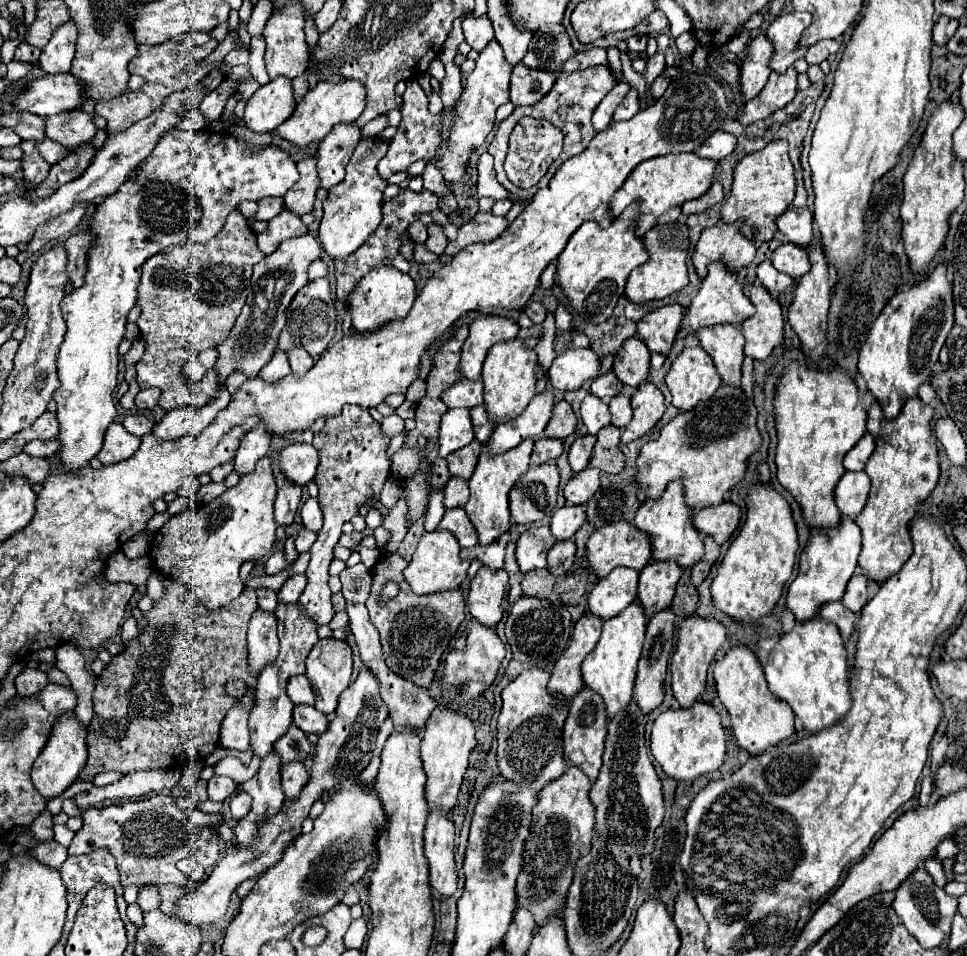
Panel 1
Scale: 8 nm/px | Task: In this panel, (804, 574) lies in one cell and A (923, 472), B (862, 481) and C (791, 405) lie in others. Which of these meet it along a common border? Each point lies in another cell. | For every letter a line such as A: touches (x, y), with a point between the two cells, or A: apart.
A: touches (860, 540)
B: touches (848, 517)
C: touches (827, 527)

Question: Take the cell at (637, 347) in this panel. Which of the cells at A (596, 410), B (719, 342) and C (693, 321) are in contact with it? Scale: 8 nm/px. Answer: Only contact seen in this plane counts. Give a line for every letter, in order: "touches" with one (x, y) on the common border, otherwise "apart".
A: apart
B: apart
C: apart

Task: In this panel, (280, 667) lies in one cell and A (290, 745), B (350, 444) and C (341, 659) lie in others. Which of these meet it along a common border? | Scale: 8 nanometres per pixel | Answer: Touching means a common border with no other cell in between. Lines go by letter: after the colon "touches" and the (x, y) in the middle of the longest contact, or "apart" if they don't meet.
A: touches (281, 735)
B: touches (308, 613)
C: touches (307, 655)

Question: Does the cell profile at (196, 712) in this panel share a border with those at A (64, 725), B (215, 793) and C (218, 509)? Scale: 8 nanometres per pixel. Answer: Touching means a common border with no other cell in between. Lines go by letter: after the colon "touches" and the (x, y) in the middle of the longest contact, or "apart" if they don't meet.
A: touches (87, 752)
B: apart
C: touches (217, 607)

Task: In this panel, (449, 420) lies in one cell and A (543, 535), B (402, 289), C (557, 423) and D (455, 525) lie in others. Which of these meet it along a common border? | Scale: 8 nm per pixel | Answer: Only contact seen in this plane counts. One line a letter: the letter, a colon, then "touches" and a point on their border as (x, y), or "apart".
A: apart
B: apart
C: apart
D: apart

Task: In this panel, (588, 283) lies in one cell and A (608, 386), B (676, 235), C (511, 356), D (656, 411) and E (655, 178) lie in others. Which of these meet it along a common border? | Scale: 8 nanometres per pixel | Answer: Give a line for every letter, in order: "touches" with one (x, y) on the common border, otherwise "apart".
A: apart
B: touches (639, 265)
C: apart
D: apart
E: touches (634, 218)

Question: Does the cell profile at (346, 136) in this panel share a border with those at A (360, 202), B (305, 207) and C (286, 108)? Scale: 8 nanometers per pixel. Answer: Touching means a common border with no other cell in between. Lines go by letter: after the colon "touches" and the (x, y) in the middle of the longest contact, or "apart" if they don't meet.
A: touches (346, 166)
B: touches (317, 172)
C: apart

